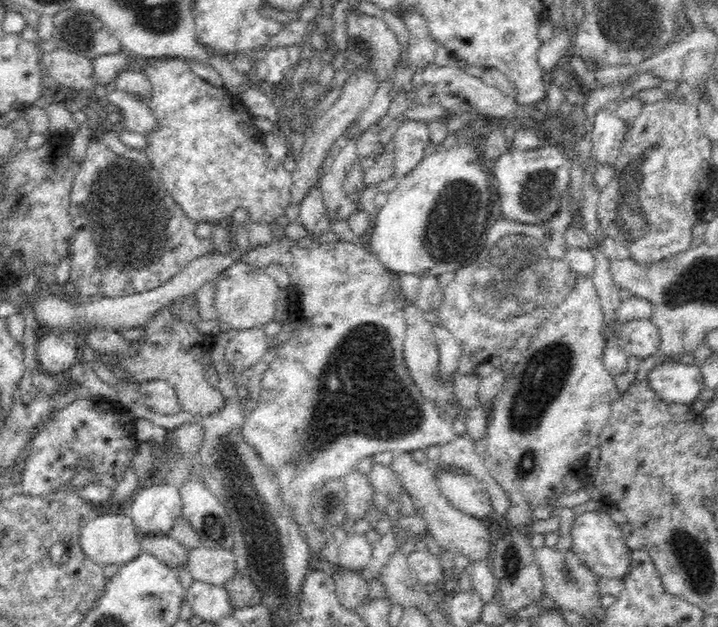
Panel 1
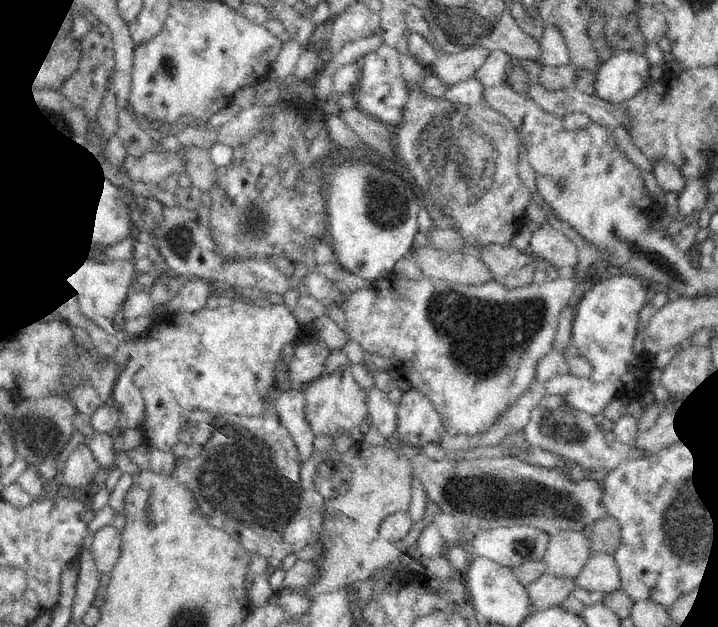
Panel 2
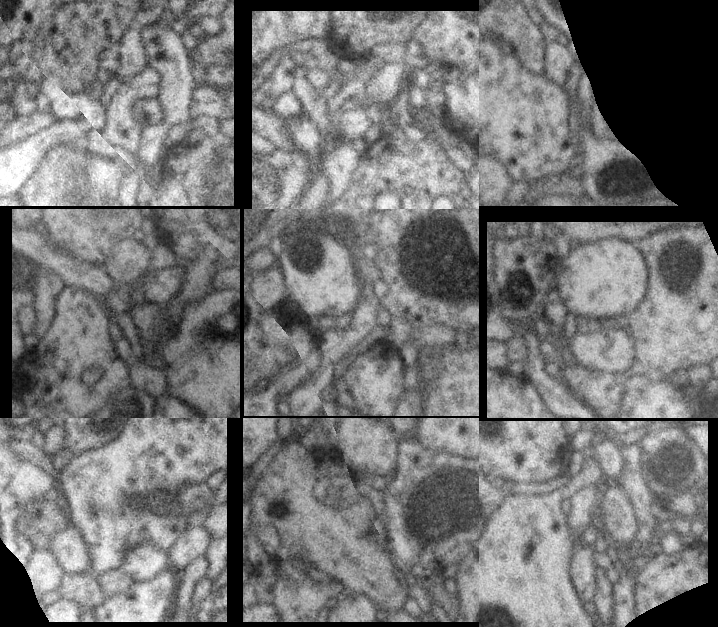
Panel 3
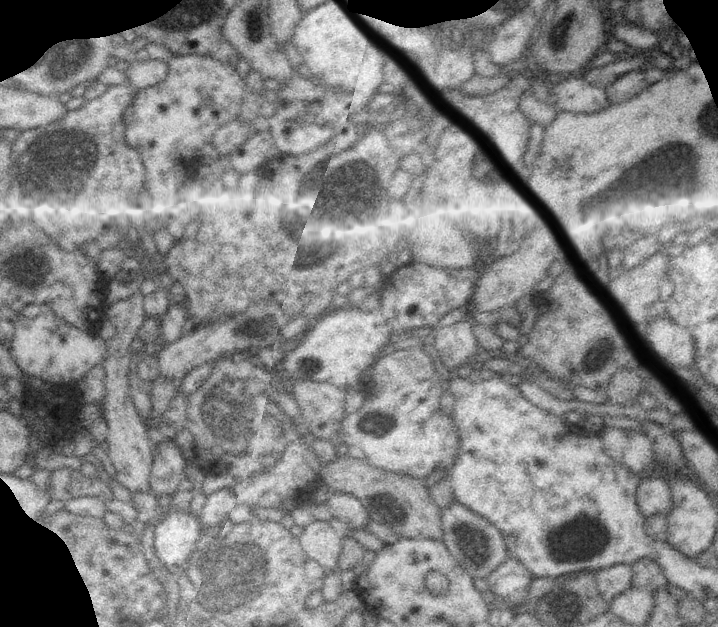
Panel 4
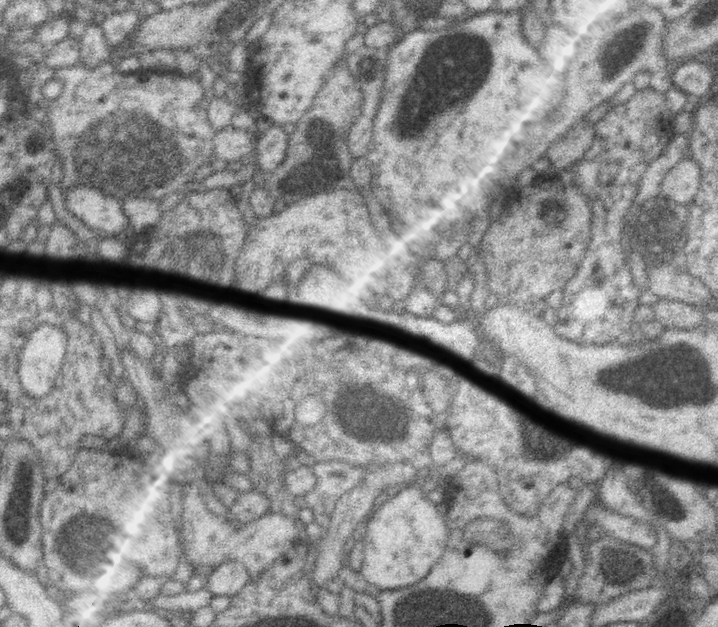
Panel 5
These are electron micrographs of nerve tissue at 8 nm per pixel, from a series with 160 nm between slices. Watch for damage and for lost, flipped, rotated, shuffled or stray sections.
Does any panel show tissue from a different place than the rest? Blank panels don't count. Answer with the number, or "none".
none

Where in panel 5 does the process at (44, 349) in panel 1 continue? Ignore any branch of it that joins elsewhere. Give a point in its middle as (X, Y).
(680, 186)

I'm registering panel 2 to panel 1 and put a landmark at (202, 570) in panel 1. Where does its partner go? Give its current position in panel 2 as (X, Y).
(562, 570)

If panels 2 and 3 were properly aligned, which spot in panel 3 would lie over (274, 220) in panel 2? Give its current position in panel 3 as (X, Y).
(417, 256)

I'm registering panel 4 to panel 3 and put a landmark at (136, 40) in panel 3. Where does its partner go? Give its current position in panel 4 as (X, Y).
(87, 498)

